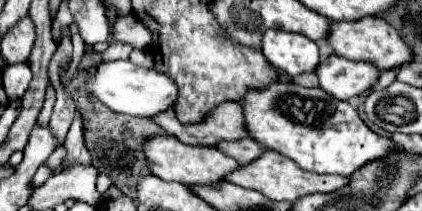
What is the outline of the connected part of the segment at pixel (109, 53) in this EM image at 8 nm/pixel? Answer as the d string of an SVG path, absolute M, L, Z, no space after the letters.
M111 41L111 45L103 51L103 61L119 61L119 59L129 59L129 53L133 51L131 45Z

